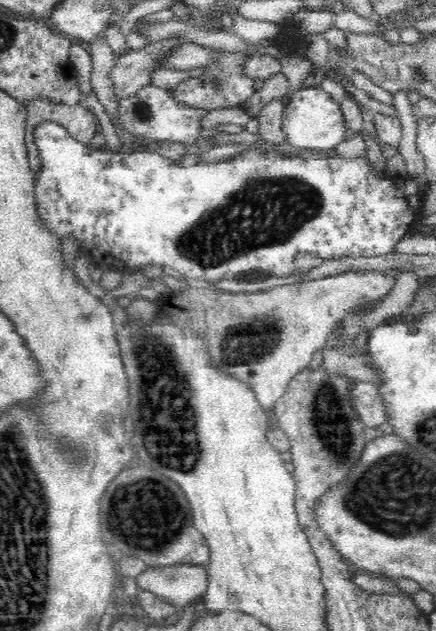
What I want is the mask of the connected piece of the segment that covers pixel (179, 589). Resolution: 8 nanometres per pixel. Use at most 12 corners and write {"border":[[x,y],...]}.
{"border":[[150,567],[136,583],[180,609],[200,606],[208,570]]}

